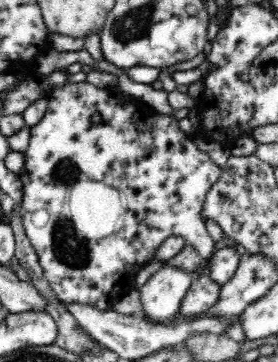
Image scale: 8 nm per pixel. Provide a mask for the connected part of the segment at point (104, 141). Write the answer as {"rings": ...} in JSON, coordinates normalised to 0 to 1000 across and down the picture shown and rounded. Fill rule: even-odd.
{"rings":[[[277,227],[277,232],[237,232],[194,249],[169,271],[173,298],[162,320],[133,348],[108,354],[108,392],[90,431],[90,464],[65,481],[79,503],[79,561],[58,566],[72,586],[79,619],[94,655],[112,666],[119,688],[137,707],[158,768],[169,771],[187,804],[212,831],[227,837],[270,834],[327,843],[356,856],[403,851],[417,823],[486,796],[486,762],[507,740],[536,724],[565,682],[612,652],[655,652],[673,671],[694,677],[727,713],[755,715],[788,677],[759,660],[745,641],[741,613],[723,599],[730,555],[752,522],[788,497],[799,464],[781,459],[752,434],[752,425],[723,420],[691,392],[691,378],[665,370],[651,354],[633,348],[629,326],[594,315],[572,315],[507,282],[500,271],[453,262],[428,235],[381,243],[349,243],[320,227]],[[356,312],[367,337],[338,343],[327,334],[335,315]]]}

